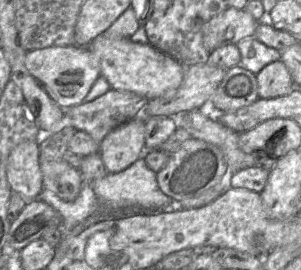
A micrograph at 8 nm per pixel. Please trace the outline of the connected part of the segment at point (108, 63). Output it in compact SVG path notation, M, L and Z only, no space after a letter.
M100 34L86 47L99 58L100 73L106 78L111 89L130 91L151 100L172 97L182 83L185 66L149 43L141 44L131 41L130 38Z

